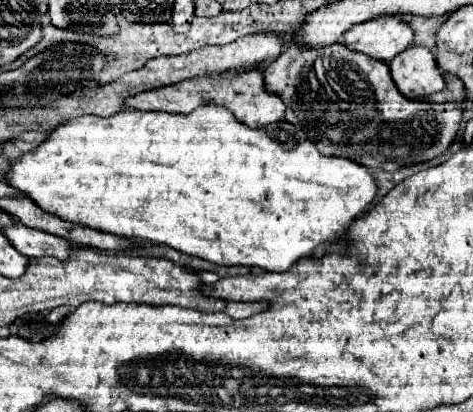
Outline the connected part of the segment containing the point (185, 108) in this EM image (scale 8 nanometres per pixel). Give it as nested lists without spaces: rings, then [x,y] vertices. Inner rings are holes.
[[[260,68],[228,70],[222,74],[214,74],[214,76],[204,74],[204,76],[178,82],[174,86],[162,86],[162,88],[142,92],[128,100],[128,108],[132,110],[162,110],[162,112],[172,112],[172,114],[190,114],[192,110],[200,106],[208,106],[208,104],[228,108],[240,122],[244,122],[246,126],[254,130],[266,128],[268,124],[274,124],[274,122],[282,122],[286,116],[284,100],[278,94],[272,94],[266,90],[264,74]]]

